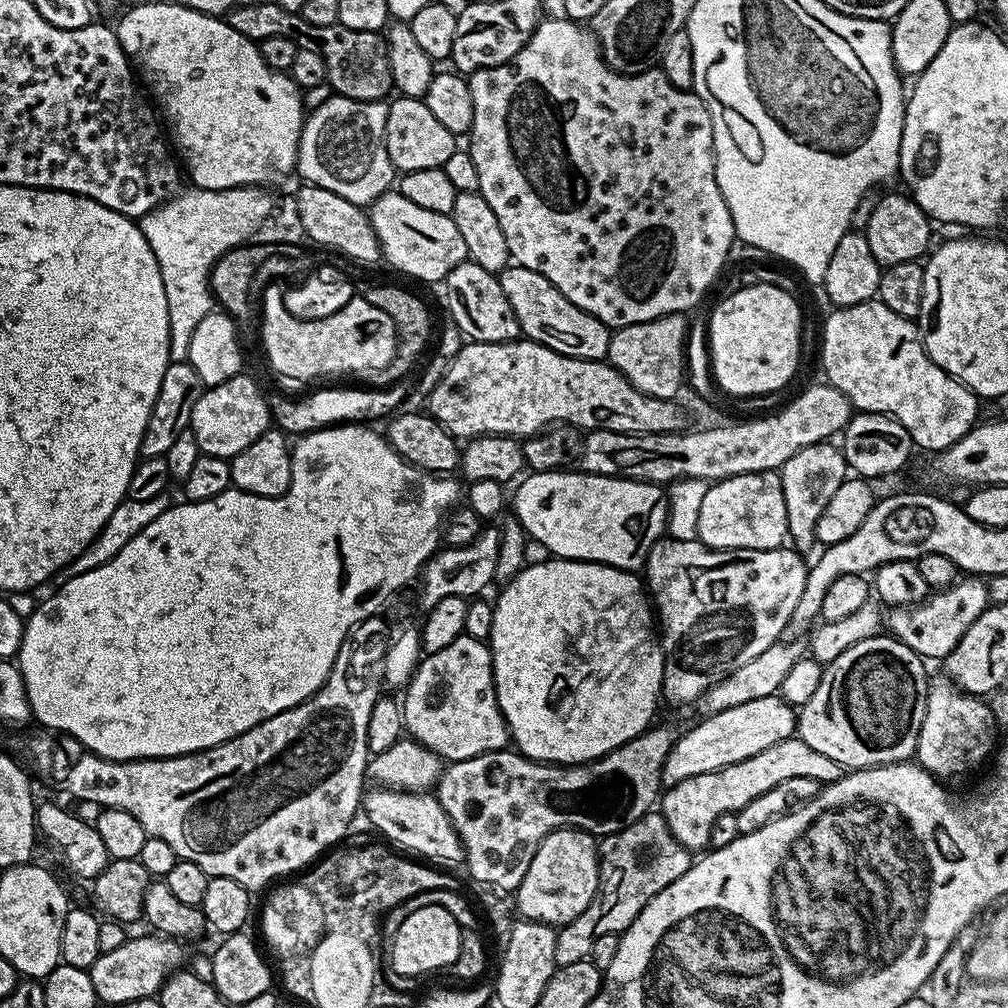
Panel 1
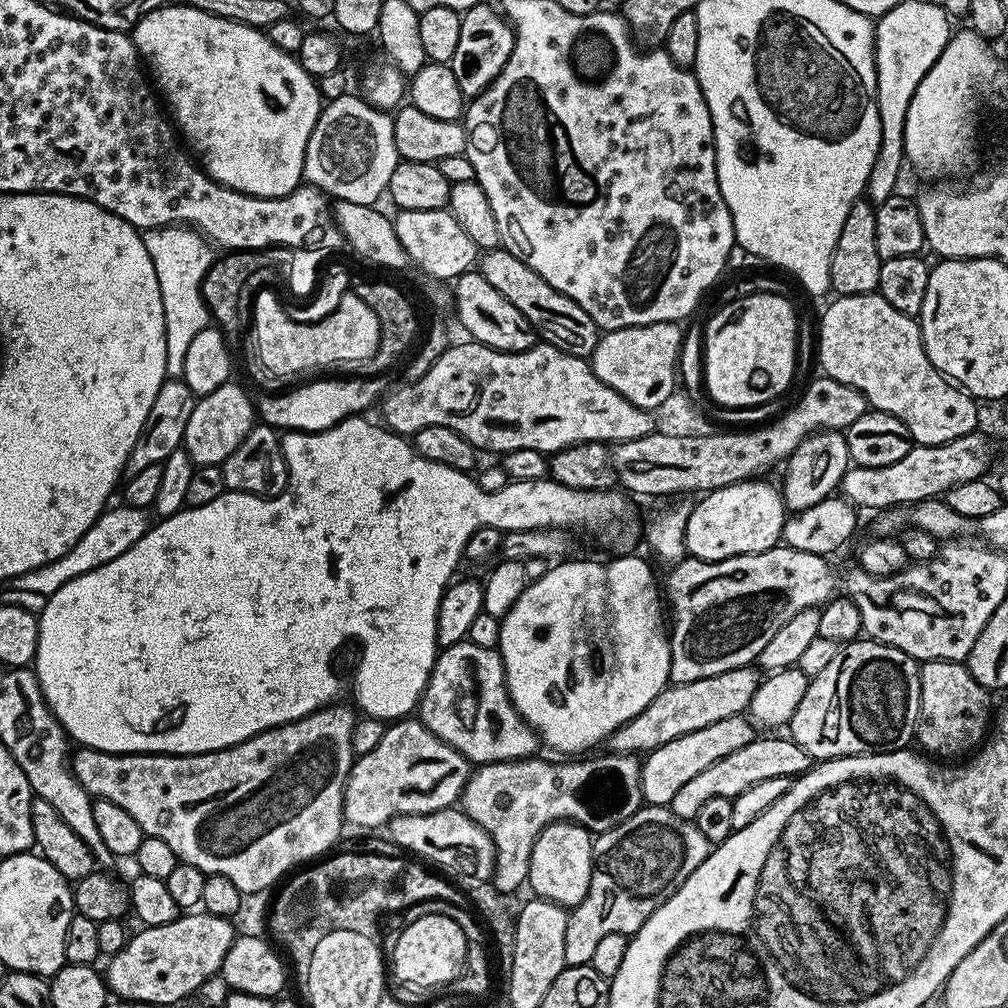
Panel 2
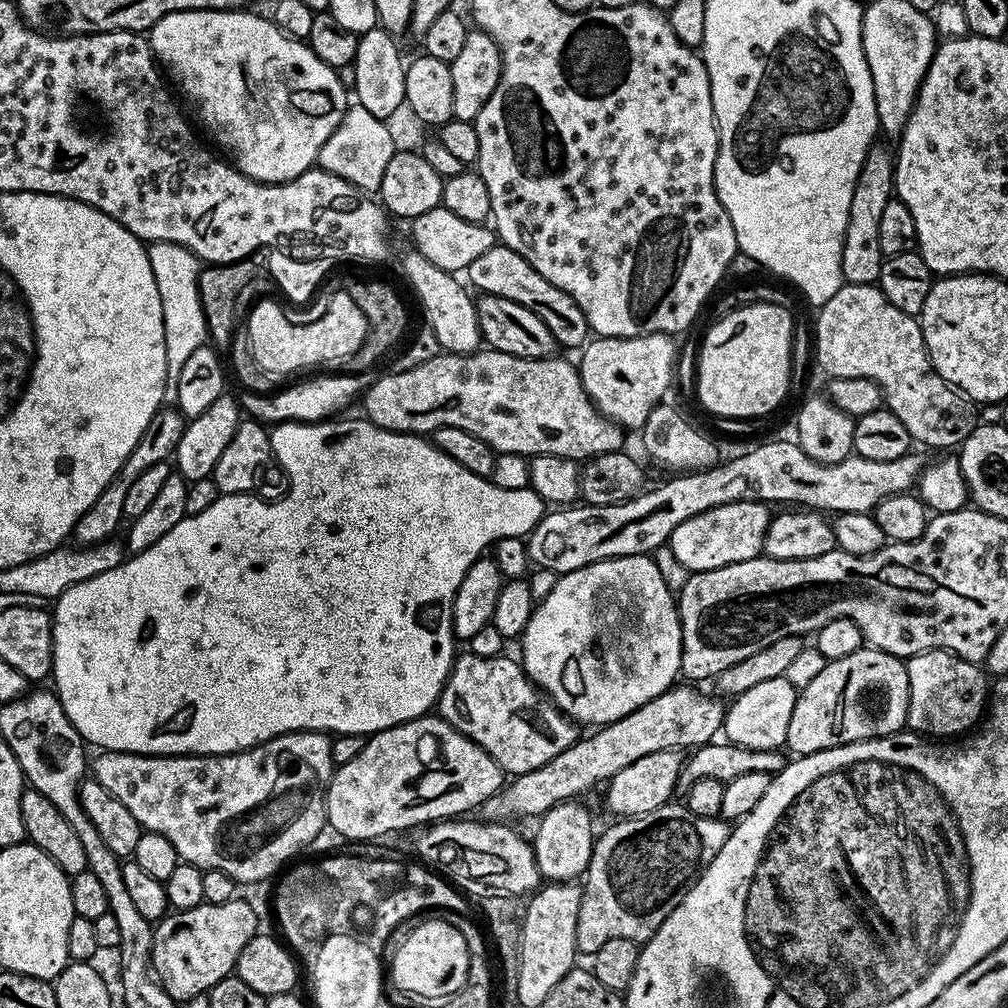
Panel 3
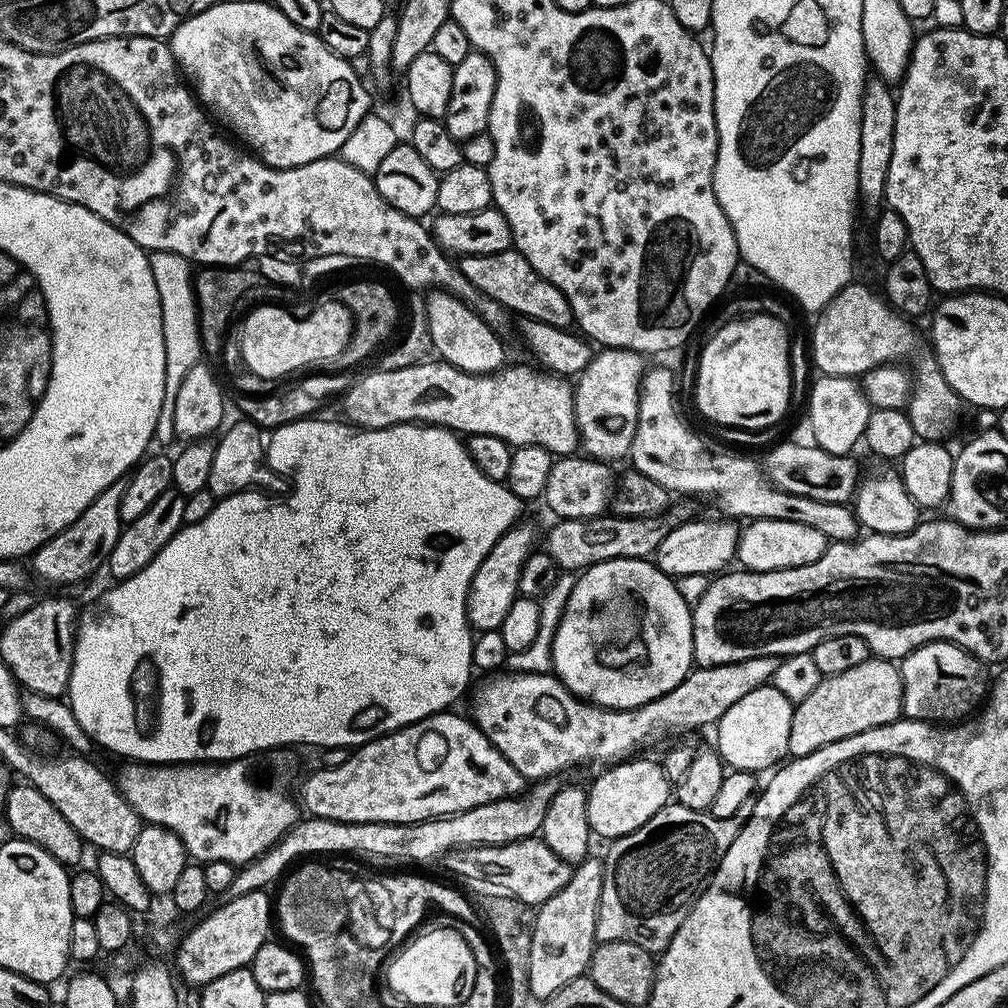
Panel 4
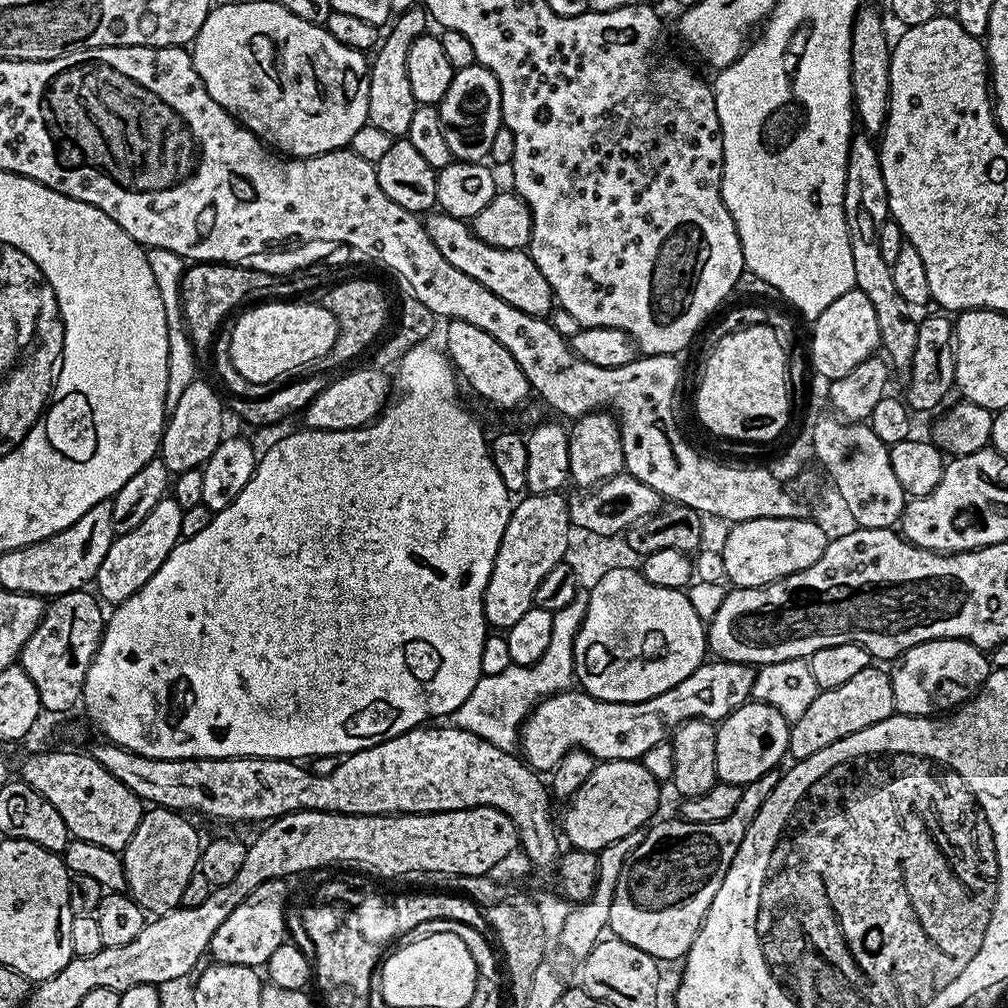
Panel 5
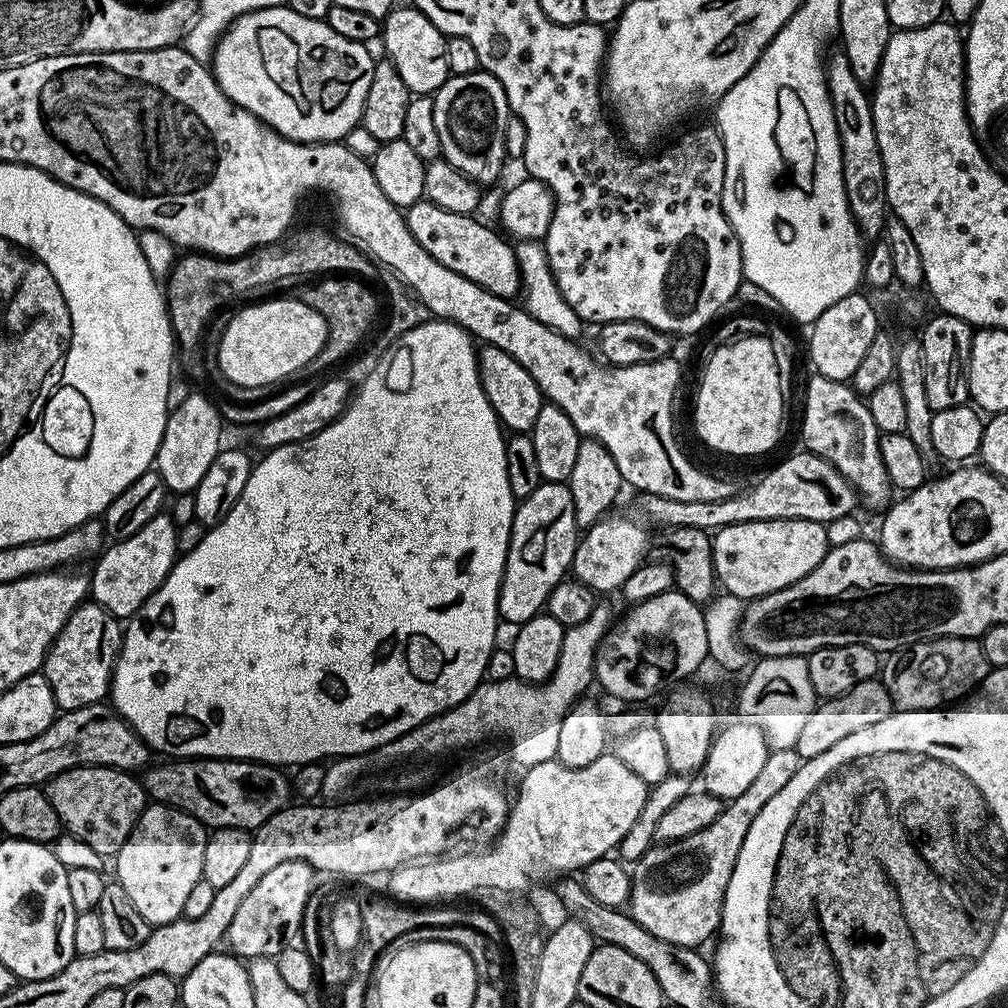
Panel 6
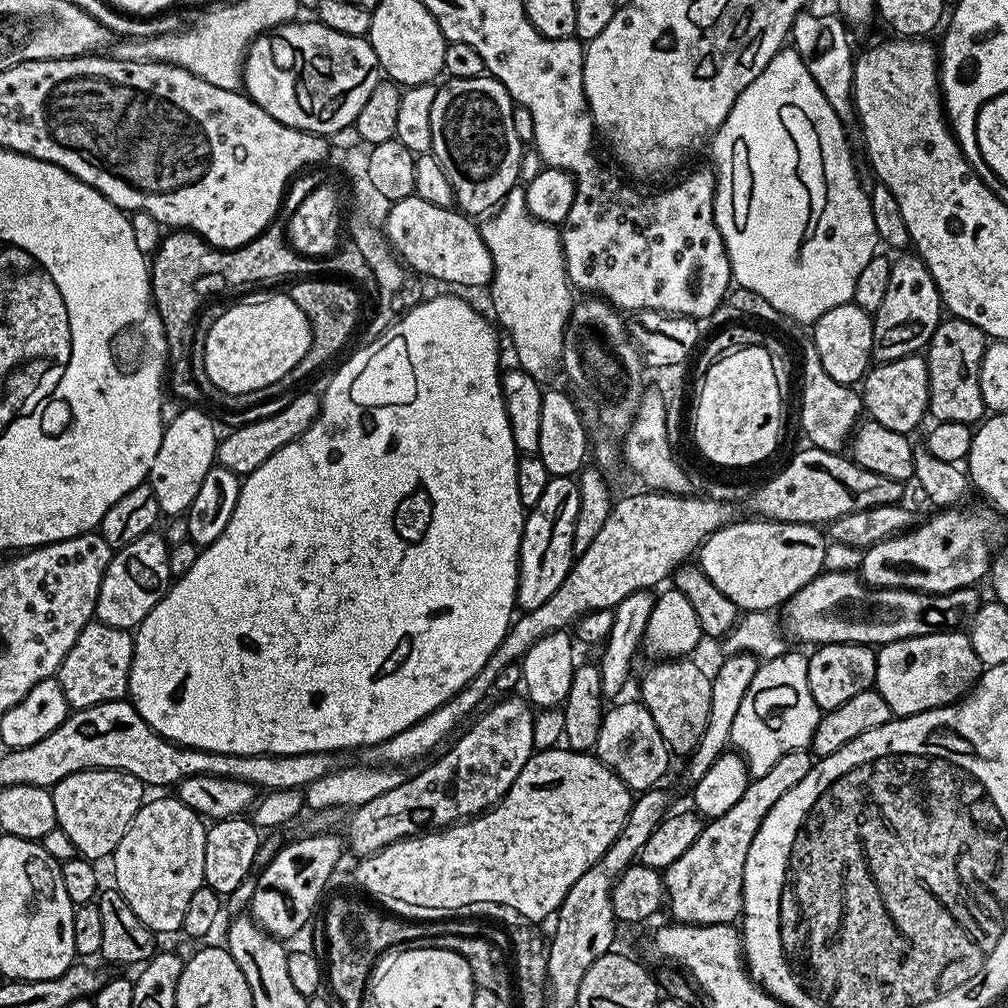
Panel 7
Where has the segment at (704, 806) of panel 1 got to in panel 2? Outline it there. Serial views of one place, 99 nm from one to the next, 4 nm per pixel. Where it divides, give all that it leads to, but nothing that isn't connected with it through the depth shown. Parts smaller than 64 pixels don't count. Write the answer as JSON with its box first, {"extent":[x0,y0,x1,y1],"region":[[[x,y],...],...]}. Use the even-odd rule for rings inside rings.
{"extent":[670,734,813,820],"region":[[[780,734],[761,736],[764,736],[761,740],[760,737],[754,738],[746,746],[742,746],[742,750],[734,750],[734,754],[726,754],[726,758],[706,766],[702,774],[694,774],[694,778],[690,778],[690,782],[686,782],[686,786],[681,786],[678,794],[674,794],[670,805],[672,812],[681,816],[683,820],[692,820],[698,814],[698,810],[702,810],[704,803],[710,802],[710,798],[731,798],[754,786],[754,782],[779,776],[795,778],[812,767],[813,757],[790,738],[784,737],[783,740]]]}

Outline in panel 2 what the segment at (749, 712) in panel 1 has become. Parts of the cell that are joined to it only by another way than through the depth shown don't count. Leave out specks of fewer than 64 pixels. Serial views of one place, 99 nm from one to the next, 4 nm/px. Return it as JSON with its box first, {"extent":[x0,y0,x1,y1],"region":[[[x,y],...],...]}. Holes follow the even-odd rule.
{"extent":[640,714,754,805],"region":[[[741,714],[722,718],[722,722],[714,722],[714,726],[702,726],[702,730],[682,734],[677,740],[658,746],[643,757],[640,766],[640,789],[644,804],[671,805],[674,794],[678,794],[678,789],[686,786],[694,774],[702,774],[706,766],[726,758],[726,754],[734,754],[734,750],[742,750],[742,746],[753,739],[754,725],[747,715]]]}

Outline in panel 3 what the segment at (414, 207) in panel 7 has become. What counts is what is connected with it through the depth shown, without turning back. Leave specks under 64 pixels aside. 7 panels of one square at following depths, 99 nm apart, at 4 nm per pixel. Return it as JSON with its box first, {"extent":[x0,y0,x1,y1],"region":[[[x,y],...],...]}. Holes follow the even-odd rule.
{"extent":[466,246,590,349],"region":[[[503,246],[486,250],[486,254],[470,262],[470,266],[466,269],[467,276],[469,280],[467,283],[477,293],[510,298],[510,302],[526,306],[530,314],[538,314],[538,318],[542,318],[546,330],[550,330],[550,334],[561,349],[576,347],[579,349],[589,339],[590,329],[586,322],[586,314],[578,310],[578,302],[574,302],[570,294],[558,290],[558,286],[546,282],[546,278],[542,278],[542,274],[538,274],[538,270],[534,270],[534,266],[530,266],[530,262],[526,262],[526,258],[522,258],[514,250]]]}

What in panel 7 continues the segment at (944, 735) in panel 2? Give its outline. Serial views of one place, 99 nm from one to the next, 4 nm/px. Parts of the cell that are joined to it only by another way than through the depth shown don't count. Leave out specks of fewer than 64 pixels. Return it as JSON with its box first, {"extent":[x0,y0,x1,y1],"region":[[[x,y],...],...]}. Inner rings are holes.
{"extent":[875,630,982,717],"region":[[[945,630],[883,645],[876,652],[875,691],[886,698],[893,717],[913,716],[955,705],[980,679],[982,665],[964,630]]]}

